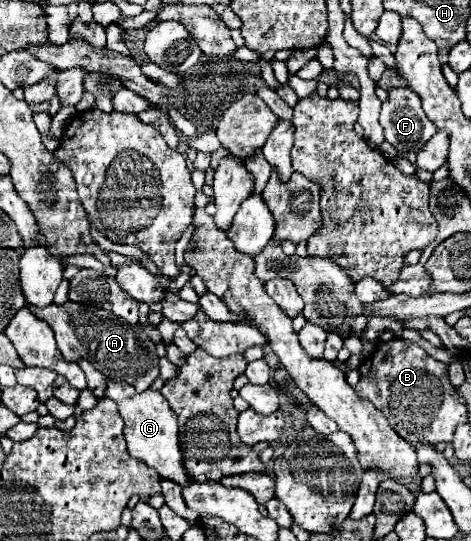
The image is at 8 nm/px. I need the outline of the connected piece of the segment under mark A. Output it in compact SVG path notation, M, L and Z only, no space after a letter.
M66 301L64 305L52 303L44 309L28 305L28 309L50 325L66 361L76 363L78 359L88 359L100 373L112 377L114 381L128 383L136 391L150 389L150 385L160 377L160 357L156 361L156 343L150 341L150 337L138 325L128 325L104 309L84 307L82 303L72 301Z

